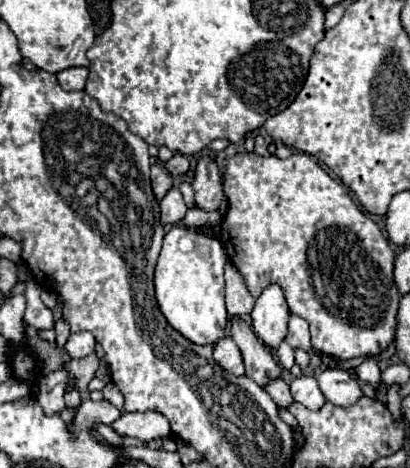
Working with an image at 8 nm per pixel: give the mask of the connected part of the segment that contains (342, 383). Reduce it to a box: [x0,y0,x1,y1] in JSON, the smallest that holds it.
[318,369,362,407]

